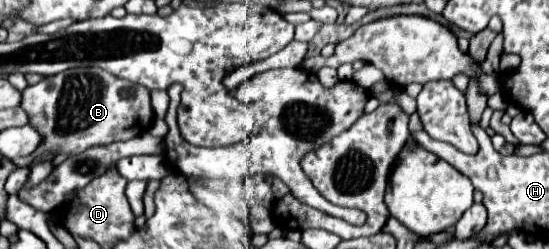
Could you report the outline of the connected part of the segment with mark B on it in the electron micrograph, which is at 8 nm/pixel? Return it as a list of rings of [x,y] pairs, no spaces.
[[[72,68],[46,76],[42,82],[28,86],[22,92],[20,106],[28,112],[30,124],[44,136],[36,154],[22,158],[26,160],[24,166],[32,166],[40,154],[46,154],[46,150],[52,154],[80,154],[92,146],[130,140],[136,134],[146,132],[154,118],[150,92],[144,86],[118,78],[102,68]]]

